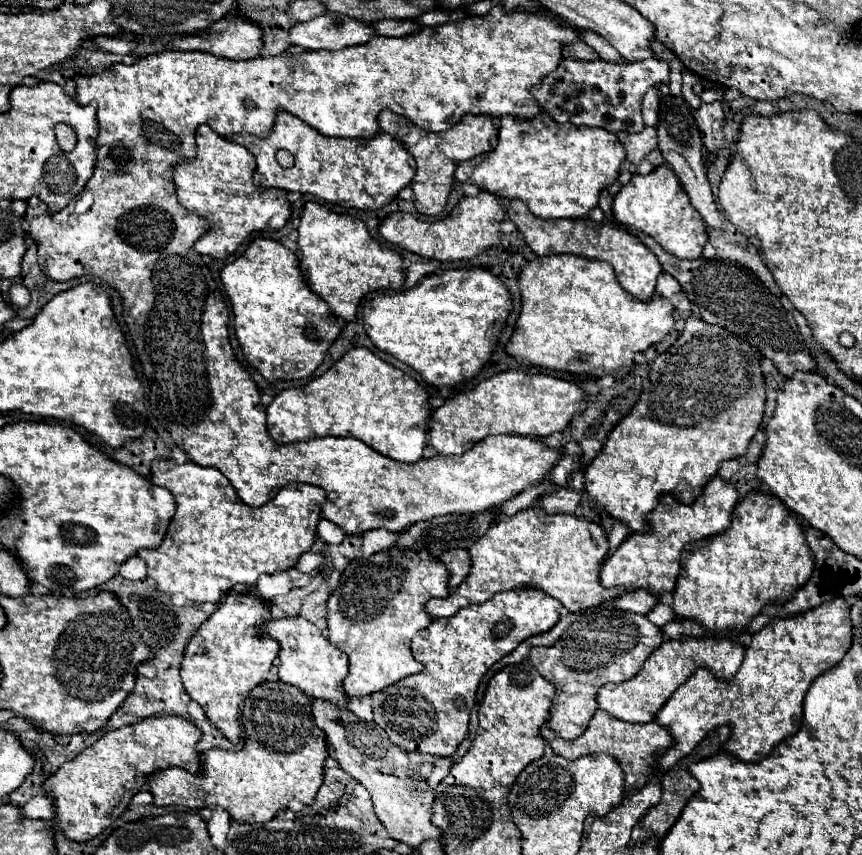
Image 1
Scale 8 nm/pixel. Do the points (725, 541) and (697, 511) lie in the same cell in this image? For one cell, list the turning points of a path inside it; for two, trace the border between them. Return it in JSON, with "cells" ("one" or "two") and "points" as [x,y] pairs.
{"cells":"two","points":[[673,592],[681,570],[680,558],[684,546],[727,530],[732,521],[734,506],[738,503],[739,499]]}

